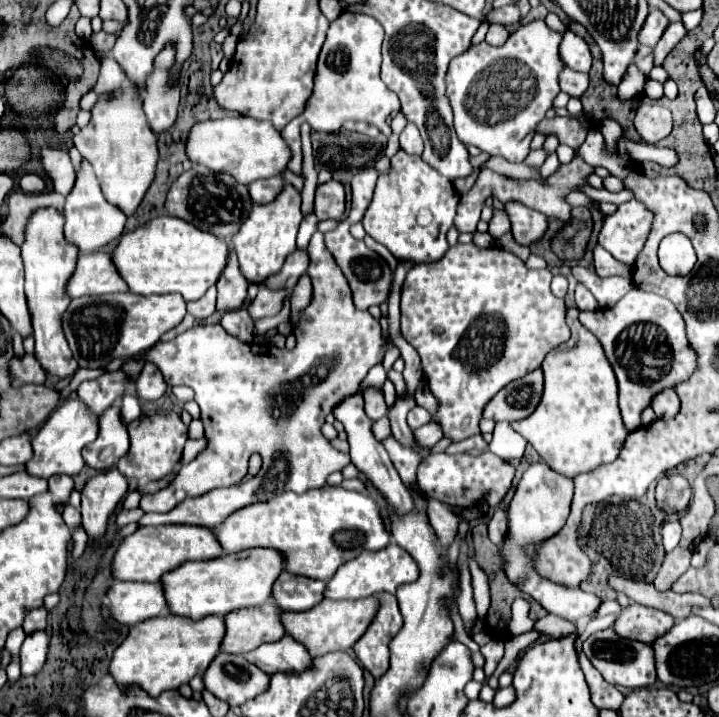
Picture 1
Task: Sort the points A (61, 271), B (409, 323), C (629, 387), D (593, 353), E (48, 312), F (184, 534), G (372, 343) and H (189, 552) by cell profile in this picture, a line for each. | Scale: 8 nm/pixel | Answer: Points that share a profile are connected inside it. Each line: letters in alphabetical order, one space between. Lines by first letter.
A E
B
C
D
F H
G

